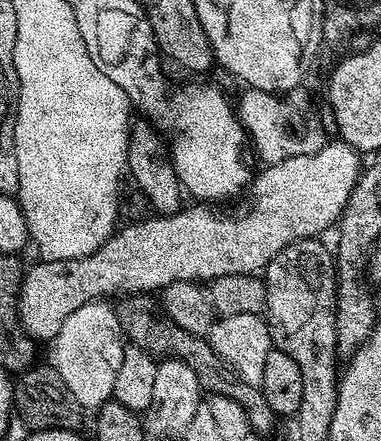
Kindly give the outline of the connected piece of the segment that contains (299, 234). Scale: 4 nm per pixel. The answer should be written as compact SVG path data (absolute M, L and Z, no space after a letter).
M329 140L320 150L314 151L313 154L297 155L290 159L284 159L281 162L274 162L272 164L265 164L264 170L257 172L250 182L250 193L252 197L252 210L249 211L245 217L227 217L224 213L219 213L219 208L213 207L208 203L192 203L187 207L181 207L177 213L172 213L168 217L161 217L153 215L147 217L144 221L134 221L125 224L123 227L117 228L112 236L98 247L98 251L94 251L88 257L79 257L78 259L66 259L65 261L45 261L43 259L37 260L37 265L27 266L26 272L23 274L20 283L20 295L18 298L18 316L20 318L20 327L24 330L27 336L31 337L37 343L43 341L51 342L58 335L62 328L62 323L66 322L78 307L83 304L88 304L91 301L99 301L101 299L116 299L121 295L131 295L134 293L147 293L149 295L155 294L157 291L163 291L170 283L178 283L179 281L195 281L200 283L211 283L218 276L224 275L242 275L243 273L259 274L267 265L274 259L274 255L278 255L278 251L285 249L290 243L301 241L304 237L311 237L313 239L319 238L320 233L324 233L328 228L335 226L340 220L340 214L343 213L346 203L350 199L350 191L355 187L357 179L360 178L362 172L362 157L356 152L354 147L350 147L342 140Z

